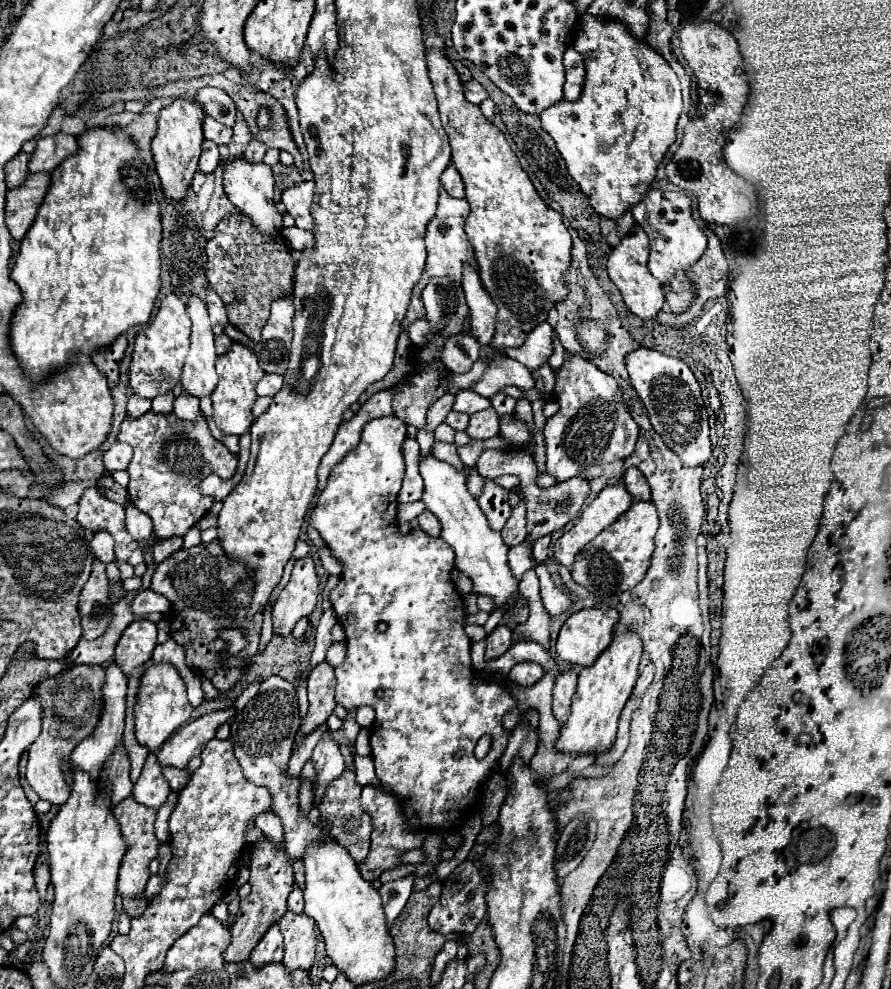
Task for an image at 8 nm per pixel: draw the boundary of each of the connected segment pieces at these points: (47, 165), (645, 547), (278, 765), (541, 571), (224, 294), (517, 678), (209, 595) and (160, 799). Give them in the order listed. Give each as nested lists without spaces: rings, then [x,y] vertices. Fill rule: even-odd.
[[[60,132],[60,134],[48,136],[48,138],[40,138],[36,142],[36,150],[28,164],[28,172],[32,172],[32,174],[34,172],[52,172],[76,150],[78,150],[78,142],[70,134]]]
[[[636,502],[628,514],[620,516],[616,524],[598,534],[574,560],[572,578],[582,584],[590,594],[610,598],[634,588],[646,576],[654,552],[654,534],[658,530],[658,514],[652,502]]]
[[[272,676],[260,684],[258,696],[246,704],[246,708],[232,720],[232,744],[234,754],[244,770],[244,776],[260,786],[272,790],[272,810],[282,818],[284,824],[284,844],[286,854],[292,860],[302,860],[306,848],[322,840],[322,832],[314,822],[308,822],[300,814],[298,806],[298,778],[288,778],[288,760],[292,756],[292,746],[296,732],[300,728],[300,714],[296,706],[296,690],[290,682]]]
[[[538,564],[534,570],[540,578],[540,598],[542,598],[542,604],[544,604],[544,610],[548,612],[548,616],[558,616],[558,614],[566,612],[572,606],[570,594],[554,584],[554,580],[544,564]]]
[[[230,214],[216,226],[214,238],[206,244],[206,278],[226,304],[228,320],[252,342],[260,342],[260,332],[270,318],[270,304],[292,290],[296,262],[282,234],[264,236],[244,214]]]
[[[521,662],[512,668],[508,676],[514,683],[529,687],[536,684],[544,673],[544,669],[538,663]]]
[[[214,540],[208,544],[198,544],[194,548],[182,548],[160,562],[150,586],[154,592],[166,596],[172,604],[174,612],[170,622],[170,636],[184,648],[188,668],[202,672],[204,678],[222,692],[232,690],[242,680],[244,670],[250,666],[254,654],[258,652],[258,640],[262,632],[262,622],[246,620],[254,582],[252,574],[244,568],[244,564],[228,560],[222,544]],[[222,628],[238,628],[248,640],[246,648],[236,656],[226,656],[226,642],[218,644]]]
[[[150,752],[148,758],[146,758],[146,764],[142,768],[142,774],[140,774],[138,782],[134,784],[132,796],[140,804],[158,810],[166,802],[168,794],[170,794],[170,784],[162,776],[162,770],[160,770],[160,764],[156,762],[156,756]]]

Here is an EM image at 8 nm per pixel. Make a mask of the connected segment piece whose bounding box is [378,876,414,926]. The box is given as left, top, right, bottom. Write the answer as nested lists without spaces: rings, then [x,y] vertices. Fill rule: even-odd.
[[[406,876],[406,878],[398,878],[394,882],[386,882],[378,890],[382,896],[382,906],[386,912],[388,926],[392,926],[396,916],[402,912],[408,896],[412,894],[412,886],[414,886],[414,876]]]

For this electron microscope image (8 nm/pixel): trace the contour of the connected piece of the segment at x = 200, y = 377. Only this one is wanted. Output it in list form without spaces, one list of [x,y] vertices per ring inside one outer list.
[[[190,296],[188,314],[192,320],[192,346],[184,364],[182,390],[194,398],[204,398],[218,386],[218,374],[214,370],[218,354],[214,348],[214,334],[208,322],[206,304],[200,298]]]

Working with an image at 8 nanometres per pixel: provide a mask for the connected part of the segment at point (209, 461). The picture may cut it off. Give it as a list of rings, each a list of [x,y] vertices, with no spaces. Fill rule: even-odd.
[[[146,412],[138,420],[126,418],[122,422],[122,426],[120,426],[118,442],[126,442],[126,444],[130,444],[134,448],[134,456],[130,460],[130,466],[128,466],[128,474],[130,474],[130,480],[132,480],[132,486],[128,484],[130,502],[138,510],[142,510],[144,514],[148,514],[152,518],[154,532],[160,538],[184,536],[202,516],[206,516],[208,510],[214,504],[214,498],[204,496],[200,492],[200,482],[210,474],[218,474],[222,480],[228,480],[228,478],[234,476],[236,464],[238,464],[236,456],[222,442],[218,442],[210,434],[204,416],[200,416],[198,422],[180,422],[174,414],[158,416],[158,414],[152,414],[152,412]]]

